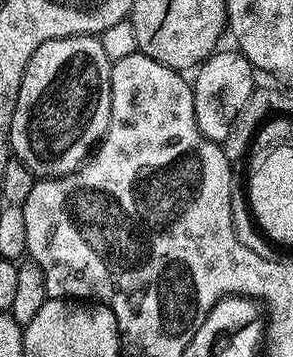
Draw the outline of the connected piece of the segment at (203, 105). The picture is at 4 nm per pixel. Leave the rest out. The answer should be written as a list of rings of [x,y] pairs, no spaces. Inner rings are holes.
[[[237,50],[222,51],[211,52],[201,64],[197,65],[193,73],[195,76],[192,76],[196,126],[204,136],[215,142],[228,138],[236,114],[240,114],[244,102],[248,102],[248,98],[254,93],[256,87],[256,81],[254,81],[256,69],[248,62],[248,58]]]

